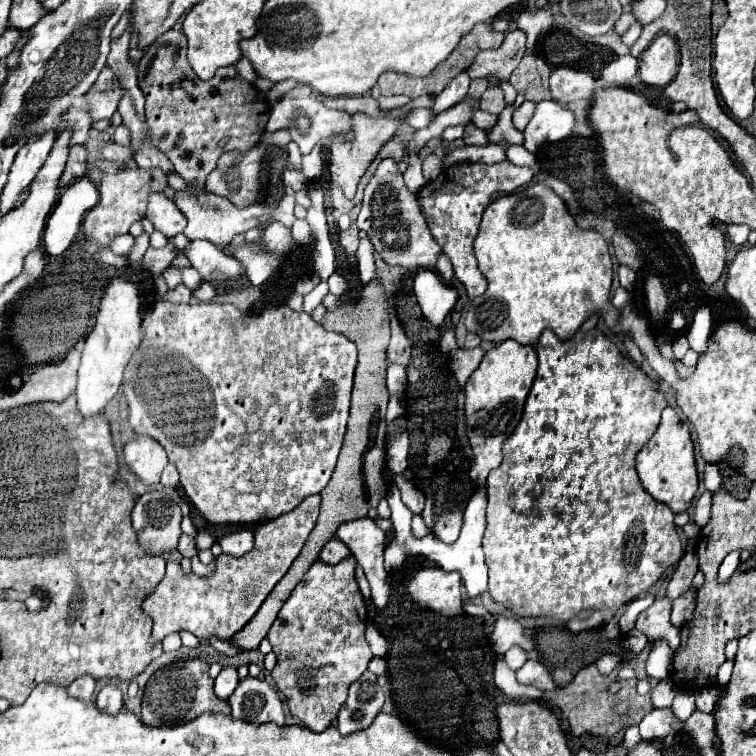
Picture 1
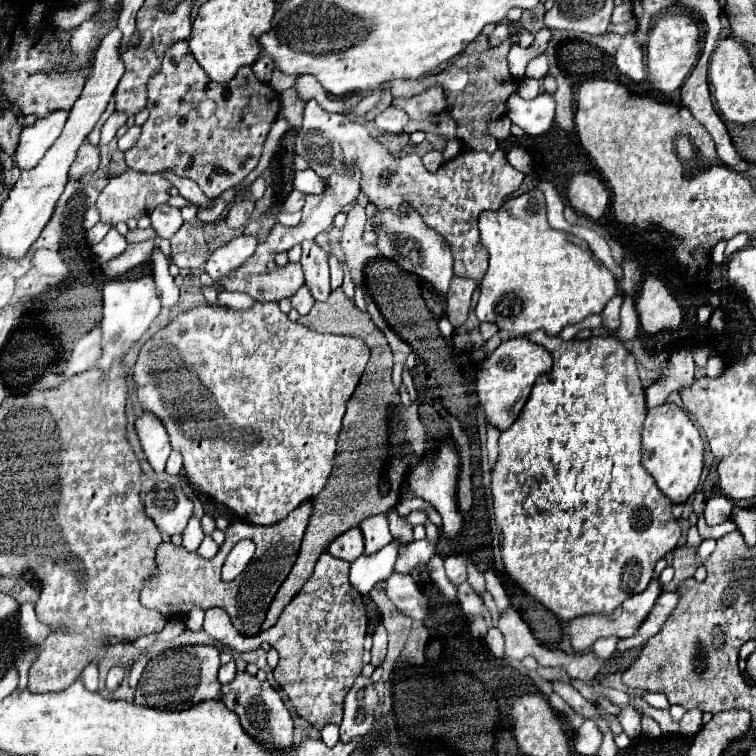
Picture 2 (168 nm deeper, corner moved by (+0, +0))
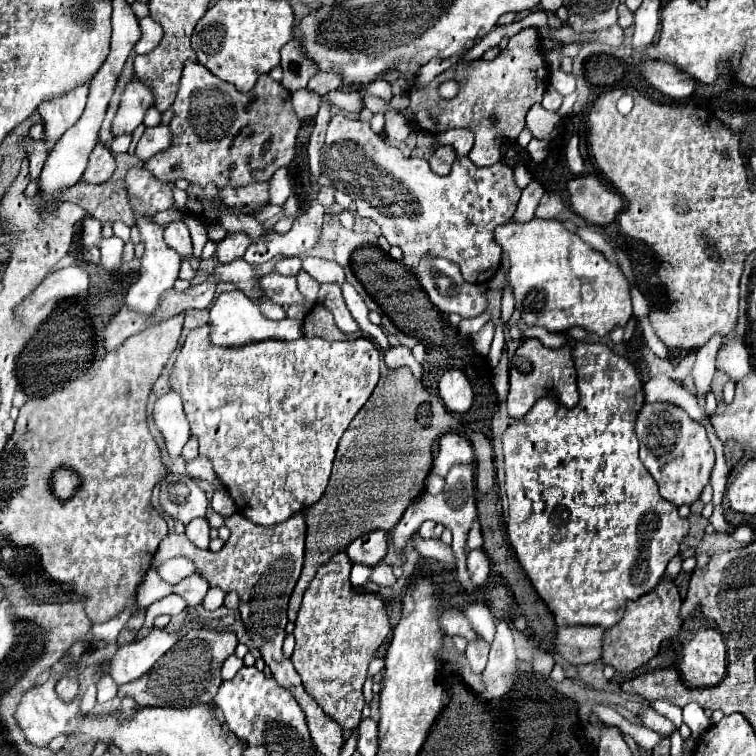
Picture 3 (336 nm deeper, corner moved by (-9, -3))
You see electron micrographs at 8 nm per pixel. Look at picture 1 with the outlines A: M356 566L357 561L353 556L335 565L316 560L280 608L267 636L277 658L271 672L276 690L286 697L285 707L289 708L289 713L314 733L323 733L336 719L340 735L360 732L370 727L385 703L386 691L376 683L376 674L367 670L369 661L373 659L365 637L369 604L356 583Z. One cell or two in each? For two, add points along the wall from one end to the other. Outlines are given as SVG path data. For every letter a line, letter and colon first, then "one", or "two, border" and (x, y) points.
A: two, border (367, 670), (349, 685), (347, 695), (339, 708), (337, 718)

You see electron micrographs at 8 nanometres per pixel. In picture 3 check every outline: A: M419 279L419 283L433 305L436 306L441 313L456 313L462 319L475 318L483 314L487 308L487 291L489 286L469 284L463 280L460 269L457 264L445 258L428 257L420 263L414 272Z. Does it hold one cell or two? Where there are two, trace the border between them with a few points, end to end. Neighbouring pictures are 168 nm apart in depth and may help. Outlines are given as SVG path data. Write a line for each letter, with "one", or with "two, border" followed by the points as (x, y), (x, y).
A: one

